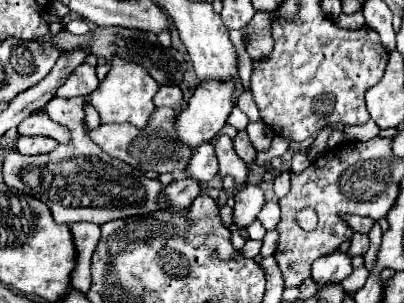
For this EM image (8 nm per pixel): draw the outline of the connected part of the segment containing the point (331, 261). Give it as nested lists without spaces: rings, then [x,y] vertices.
[[[332,252],[328,256],[318,258],[312,264],[312,280],[318,286],[326,286],[326,284],[340,284],[344,278],[348,278],[352,274],[352,264],[350,264],[350,256],[344,252]]]

